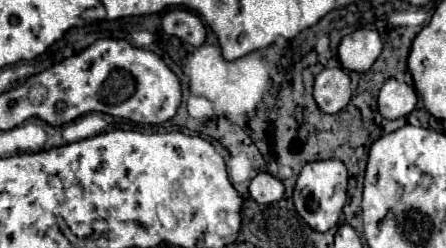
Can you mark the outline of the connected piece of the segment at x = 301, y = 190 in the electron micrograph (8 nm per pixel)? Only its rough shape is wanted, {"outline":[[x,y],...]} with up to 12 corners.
{"outline":[[337,159],[301,169],[297,213],[315,231],[335,227],[347,201],[347,169]]}

